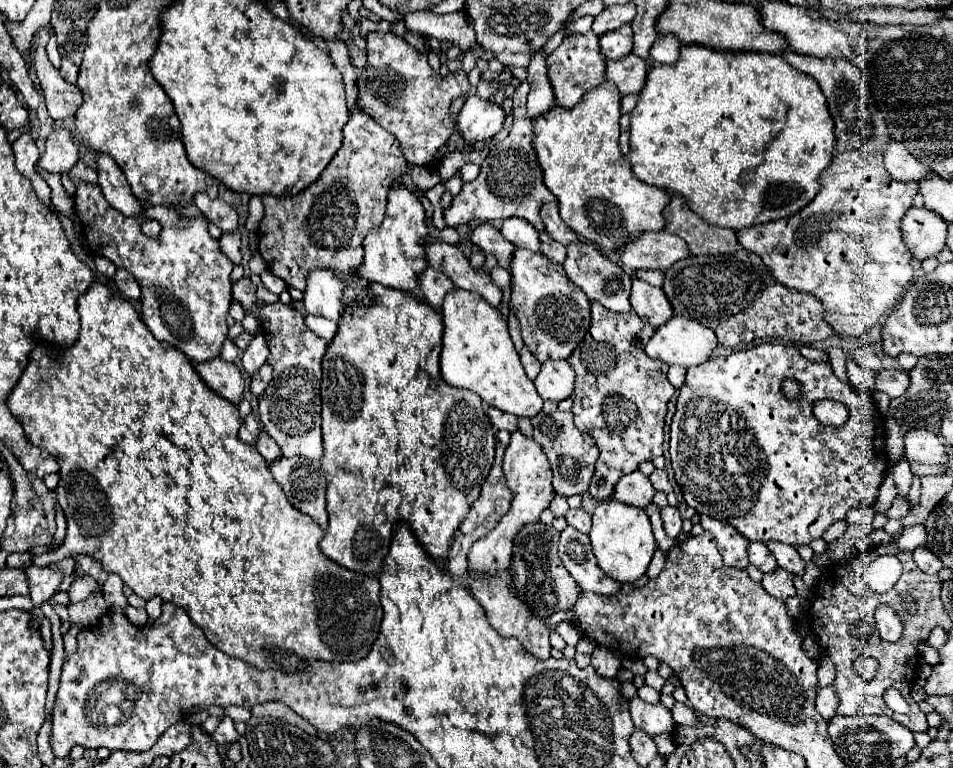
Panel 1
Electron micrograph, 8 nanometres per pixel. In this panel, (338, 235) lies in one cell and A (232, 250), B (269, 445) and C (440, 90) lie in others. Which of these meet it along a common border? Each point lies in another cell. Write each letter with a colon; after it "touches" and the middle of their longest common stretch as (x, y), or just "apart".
A: apart
B: apart
C: touches (385, 130)

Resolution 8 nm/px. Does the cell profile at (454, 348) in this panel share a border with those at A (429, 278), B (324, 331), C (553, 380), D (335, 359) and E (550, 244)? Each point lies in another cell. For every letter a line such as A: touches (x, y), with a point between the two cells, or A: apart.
A: touches (444, 297)
B: apart
C: touches (536, 390)
D: touches (440, 371)
E: apart

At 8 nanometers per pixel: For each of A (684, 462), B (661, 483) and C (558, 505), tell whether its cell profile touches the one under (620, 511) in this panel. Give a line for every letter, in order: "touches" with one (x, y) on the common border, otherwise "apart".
A: apart
B: apart
C: apart

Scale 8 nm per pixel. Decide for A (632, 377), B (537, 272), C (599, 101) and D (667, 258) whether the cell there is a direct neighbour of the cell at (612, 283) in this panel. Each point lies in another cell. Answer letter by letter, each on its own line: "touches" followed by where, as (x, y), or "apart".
A: touches (607, 308)
B: touches (574, 283)
C: touches (596, 245)
D: touches (622, 265)

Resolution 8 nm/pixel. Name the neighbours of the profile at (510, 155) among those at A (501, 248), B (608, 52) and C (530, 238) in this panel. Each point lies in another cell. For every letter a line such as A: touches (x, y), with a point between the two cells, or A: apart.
A: touches (480, 221)
B: apart
C: touches (526, 220)

